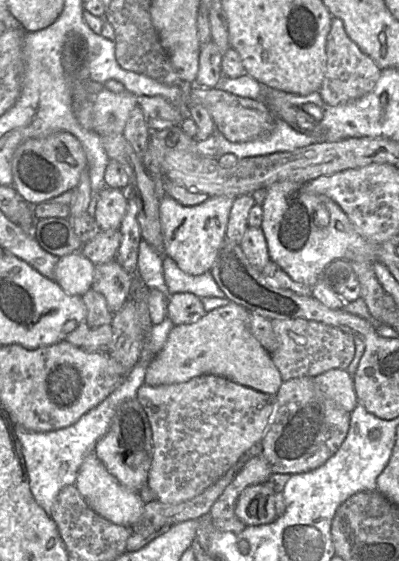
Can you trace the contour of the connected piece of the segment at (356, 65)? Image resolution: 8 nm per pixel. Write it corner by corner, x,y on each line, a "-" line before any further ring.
332,17
325,43
326,66
319,89
324,103
336,106
360,98
373,90
382,70
349,38
340,19

